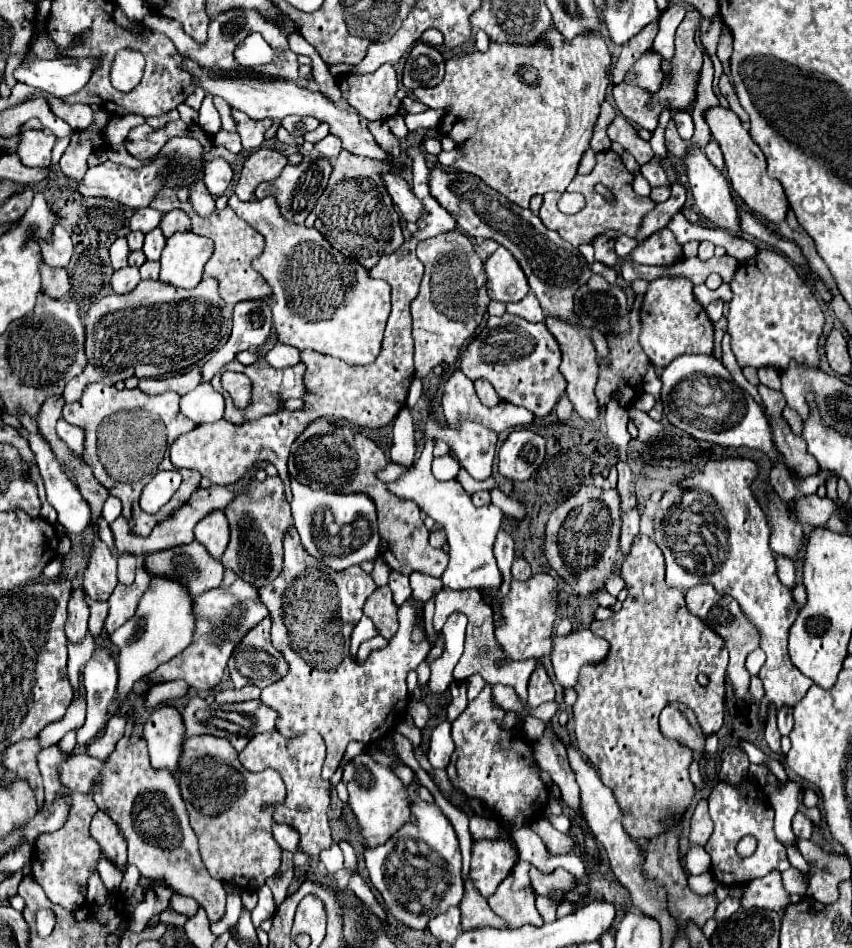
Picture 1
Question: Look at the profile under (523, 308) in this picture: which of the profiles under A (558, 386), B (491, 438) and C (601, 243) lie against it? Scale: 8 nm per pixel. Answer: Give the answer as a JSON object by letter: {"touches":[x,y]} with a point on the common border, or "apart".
{"A":{"touches":[524,318]},"B":"apart","C":"apart"}

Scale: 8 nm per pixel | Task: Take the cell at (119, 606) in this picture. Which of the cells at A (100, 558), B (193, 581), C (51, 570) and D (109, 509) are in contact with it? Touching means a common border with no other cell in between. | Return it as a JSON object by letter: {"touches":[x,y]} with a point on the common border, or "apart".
{"A":{"touches":[112,592]},"B":{"touches":[145,570]},"C":"apart","D":"apart"}

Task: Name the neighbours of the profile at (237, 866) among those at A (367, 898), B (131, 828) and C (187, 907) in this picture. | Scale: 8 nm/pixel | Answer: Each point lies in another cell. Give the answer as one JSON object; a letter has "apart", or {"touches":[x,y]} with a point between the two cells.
{"A":"apart","B":{"touches":[194,833]},"C":"apart"}

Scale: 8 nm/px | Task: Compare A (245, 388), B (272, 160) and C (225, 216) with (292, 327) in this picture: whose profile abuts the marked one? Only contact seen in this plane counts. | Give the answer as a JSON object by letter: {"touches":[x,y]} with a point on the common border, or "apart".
{"A":"apart","B":{"touches":[241,199]},"C":{"touches":[259,253]}}

